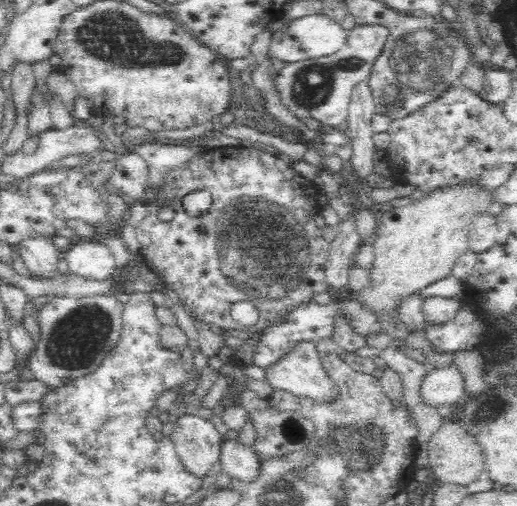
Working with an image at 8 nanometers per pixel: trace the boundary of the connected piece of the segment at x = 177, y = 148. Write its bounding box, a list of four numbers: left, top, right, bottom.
[133,141,204,186]

